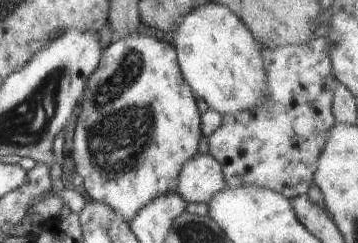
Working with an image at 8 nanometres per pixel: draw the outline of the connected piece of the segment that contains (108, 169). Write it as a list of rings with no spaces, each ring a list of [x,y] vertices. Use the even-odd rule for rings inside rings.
[[[135,31],[127,39],[112,41],[102,49],[101,61],[87,79],[76,123],[71,159],[76,172],[83,177],[85,195],[109,205],[125,223],[131,223],[157,197],[176,192],[181,169],[199,154],[202,127],[196,97],[181,75],[175,48],[153,35]]]

